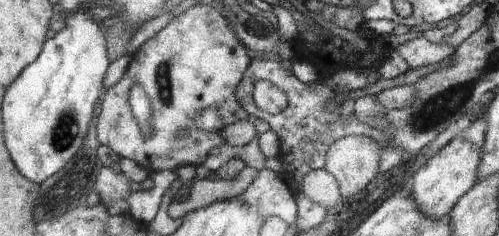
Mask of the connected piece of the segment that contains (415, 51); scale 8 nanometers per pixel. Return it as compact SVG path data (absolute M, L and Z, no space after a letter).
M419 37L402 43L398 46L397 51L408 63L408 68L415 70L418 67L439 63L448 57L452 57L456 48L456 45L447 42L440 41L440 43L434 44L424 37Z

